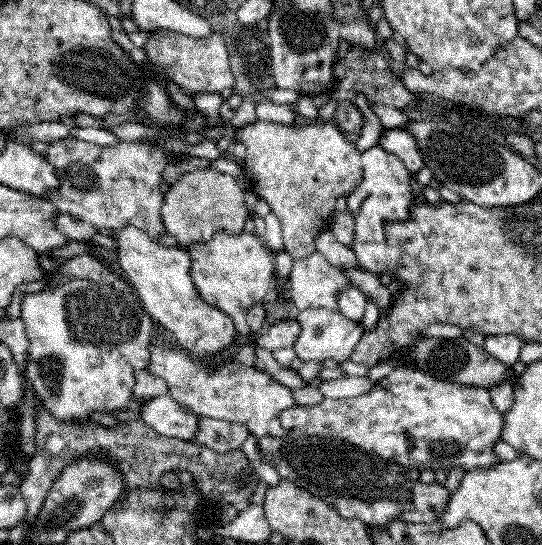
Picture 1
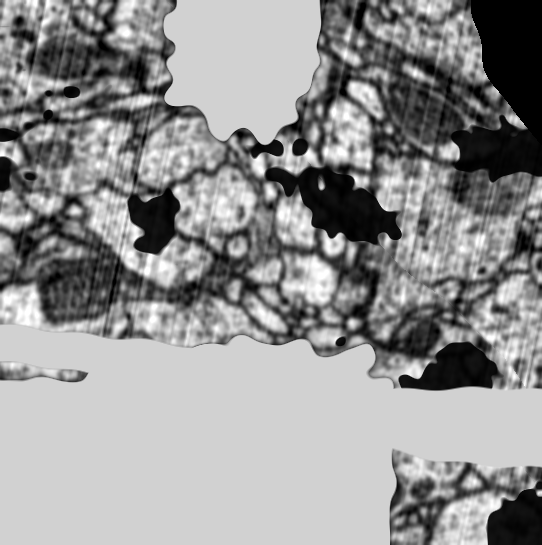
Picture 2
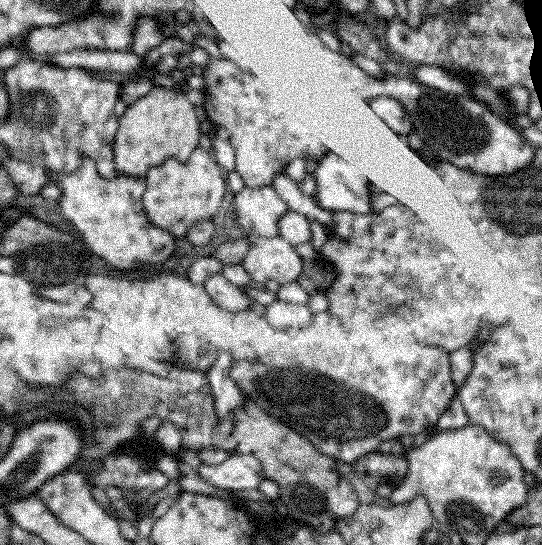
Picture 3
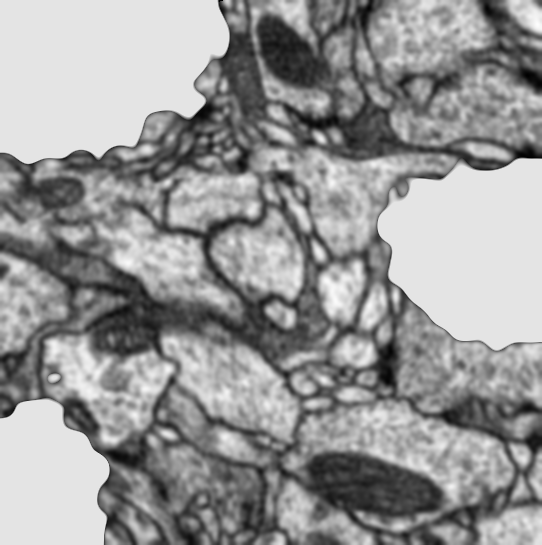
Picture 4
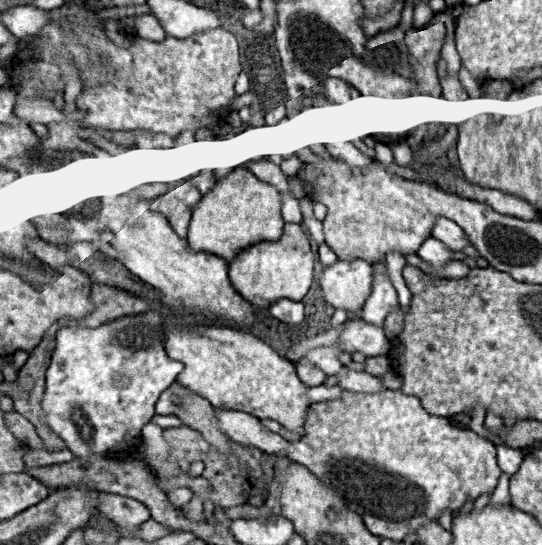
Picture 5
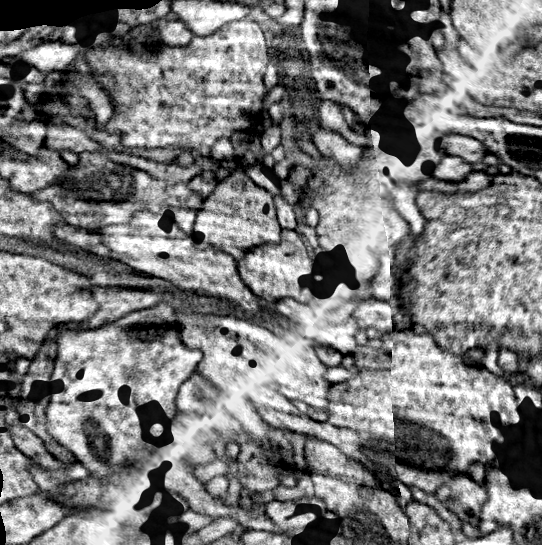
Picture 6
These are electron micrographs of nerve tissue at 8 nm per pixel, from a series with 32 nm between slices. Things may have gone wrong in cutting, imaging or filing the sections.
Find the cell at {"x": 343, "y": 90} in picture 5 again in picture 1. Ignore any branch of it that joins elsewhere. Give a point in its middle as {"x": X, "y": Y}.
{"x": 278, "y": 97}

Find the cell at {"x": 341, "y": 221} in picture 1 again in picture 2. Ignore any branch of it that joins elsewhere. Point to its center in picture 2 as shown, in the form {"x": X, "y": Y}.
{"x": 314, "y": 135}

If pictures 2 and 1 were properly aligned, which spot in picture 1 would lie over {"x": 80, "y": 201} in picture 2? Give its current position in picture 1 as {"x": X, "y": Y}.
{"x": 104, "y": 231}

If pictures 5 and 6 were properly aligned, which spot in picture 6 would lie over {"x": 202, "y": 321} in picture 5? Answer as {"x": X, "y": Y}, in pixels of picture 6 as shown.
{"x": 217, "y": 310}

